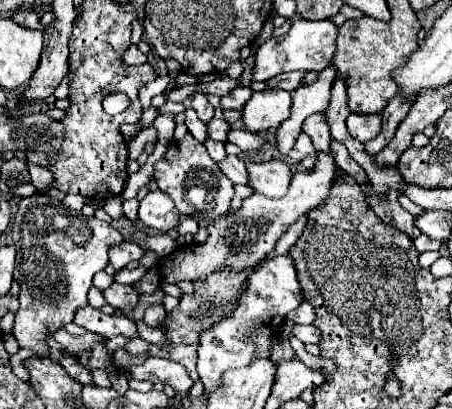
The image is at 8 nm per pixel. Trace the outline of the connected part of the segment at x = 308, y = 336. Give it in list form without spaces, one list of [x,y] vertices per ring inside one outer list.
[[[295,325],[293,335],[303,343],[319,343],[321,333],[313,325]]]

